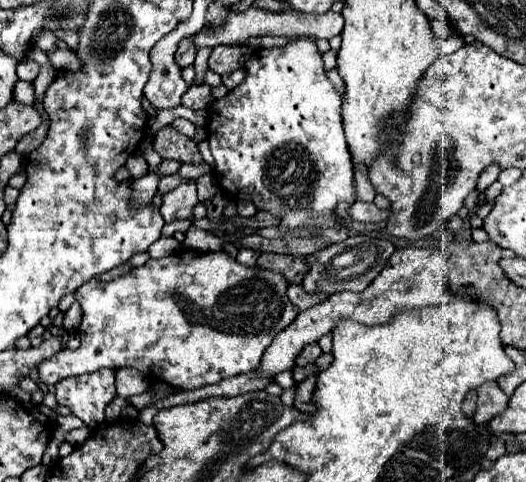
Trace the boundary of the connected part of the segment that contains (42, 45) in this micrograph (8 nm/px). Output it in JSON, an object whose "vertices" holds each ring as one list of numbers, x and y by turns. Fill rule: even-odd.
{"vertices":[[43,29,43,31,35,37,33,45,35,45,37,49,41,49,41,51,51,51,51,49,55,49,55,41,57,41,57,37,53,35,53,31]]}

